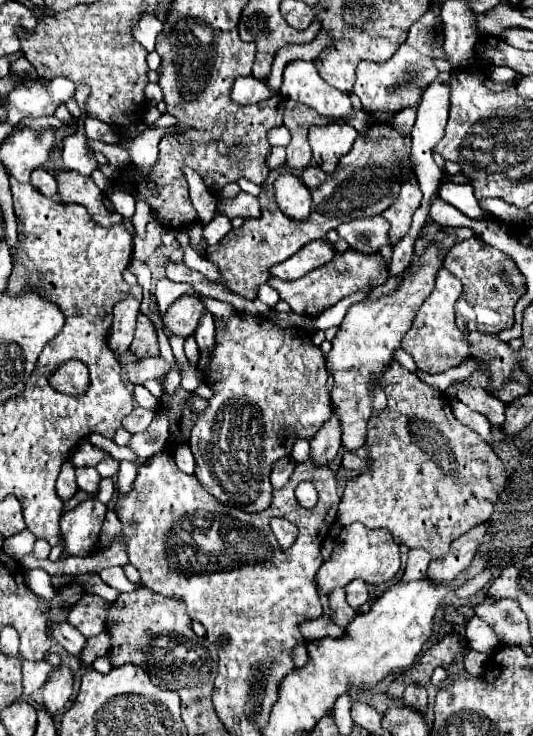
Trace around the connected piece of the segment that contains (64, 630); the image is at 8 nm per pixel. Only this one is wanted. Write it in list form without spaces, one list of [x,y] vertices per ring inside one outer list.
[[[47,621],[47,623],[49,623],[51,637],[53,637],[61,647],[65,647],[67,653],[71,653],[71,655],[77,657],[77,655],[81,653],[81,649],[85,647],[83,635],[81,635],[75,627],[71,627],[69,623],[51,623],[51,621]]]

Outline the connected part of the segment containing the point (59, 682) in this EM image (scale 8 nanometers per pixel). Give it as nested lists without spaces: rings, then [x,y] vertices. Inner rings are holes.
[[[61,665],[49,675],[47,683],[43,685],[43,689],[45,689],[43,705],[51,713],[51,717],[55,717],[67,703],[67,699],[71,695],[71,687],[73,687],[73,675],[71,675],[69,667]]]

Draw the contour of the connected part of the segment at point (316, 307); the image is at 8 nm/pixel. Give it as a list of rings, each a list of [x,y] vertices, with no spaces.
[[[347,249],[343,255],[337,255],[333,261],[325,263],[323,267],[317,267],[317,271],[309,271],[307,275],[295,279],[295,281],[283,281],[277,277],[269,277],[267,285],[271,285],[283,301],[289,303],[291,311],[307,317],[317,317],[321,311],[333,307],[337,301],[341,301],[347,295],[353,295],[357,291],[363,291],[367,287],[377,287],[387,281],[387,265],[381,255],[359,255],[357,251]]]

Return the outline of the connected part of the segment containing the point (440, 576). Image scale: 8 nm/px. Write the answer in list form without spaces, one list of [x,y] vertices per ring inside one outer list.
[[[485,521],[477,527],[473,527],[471,531],[467,531],[465,535],[461,535],[459,539],[455,539],[455,543],[451,543],[451,551],[447,555],[443,555],[443,559],[433,559],[429,563],[427,577],[435,579],[435,581],[455,579],[465,567],[469,567],[479,545],[485,541],[487,531],[489,531],[489,523]]]

